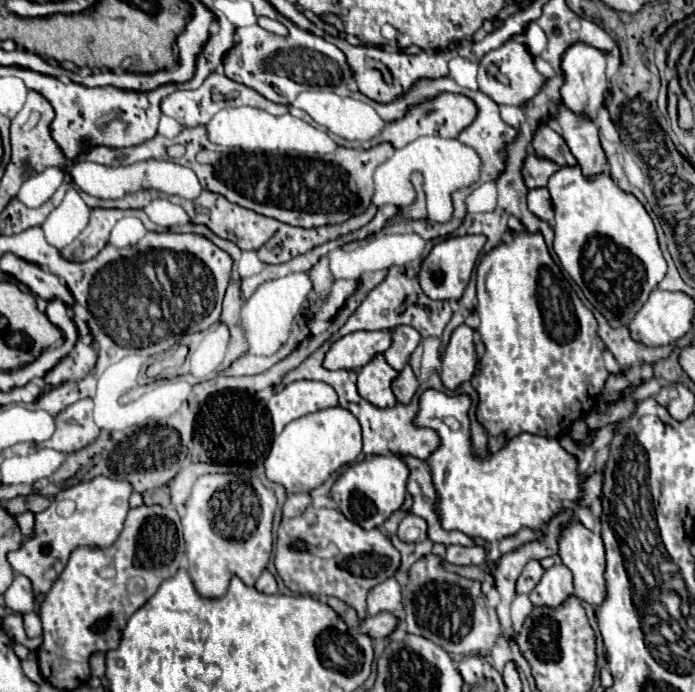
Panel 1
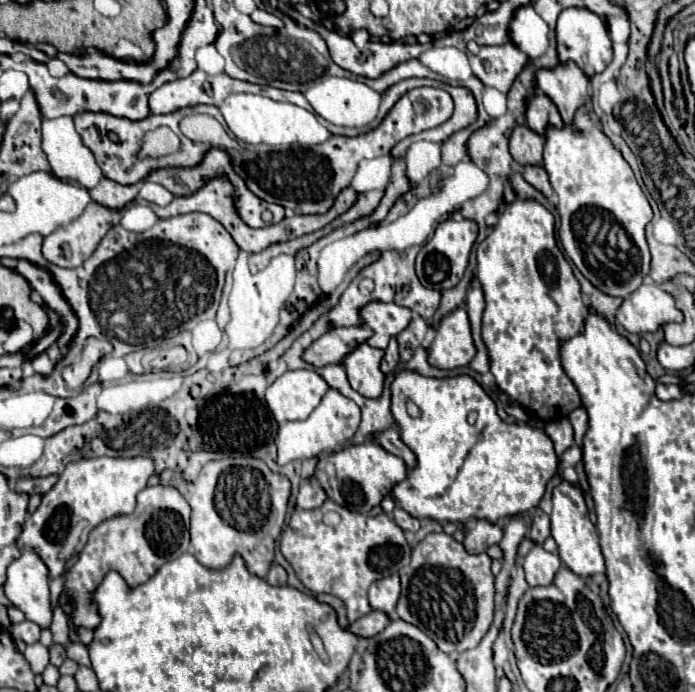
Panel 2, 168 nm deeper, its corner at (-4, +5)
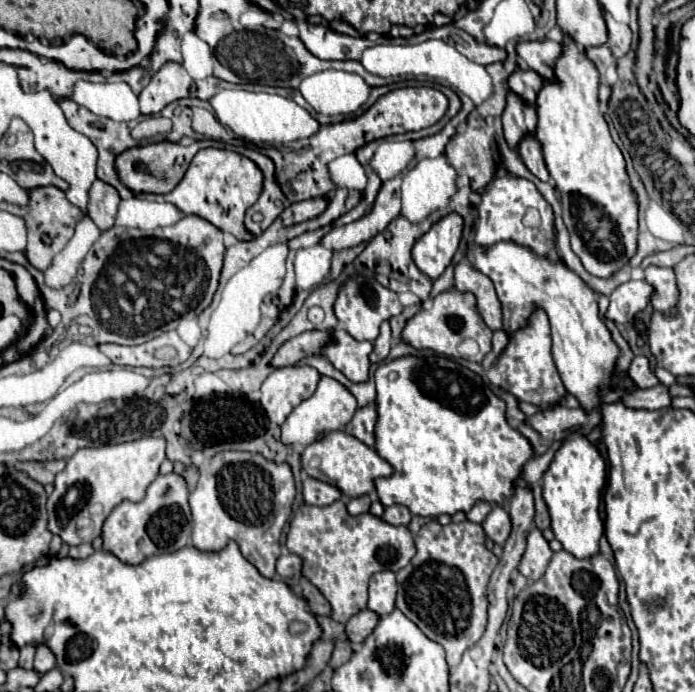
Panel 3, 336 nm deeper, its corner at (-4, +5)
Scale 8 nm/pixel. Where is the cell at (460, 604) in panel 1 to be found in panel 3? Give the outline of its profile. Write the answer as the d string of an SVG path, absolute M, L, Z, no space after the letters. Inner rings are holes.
M438 521L426 523L414 537L416 555L396 573L398 597L396 607L418 625L418 629L446 649L450 669L460 663L462 653L478 643L486 629L488 579L498 559L484 545L482 525L462 521L442 527Z

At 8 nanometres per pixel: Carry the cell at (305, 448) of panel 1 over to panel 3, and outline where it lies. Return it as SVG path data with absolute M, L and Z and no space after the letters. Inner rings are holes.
M322 377L320 383L318 383L316 393L310 399L302 401L290 413L290 417L286 419L286 423L282 425L282 443L284 445L294 445L294 443L310 445L310 443L316 441L316 437L320 433L342 431L348 425L348 419L352 419L352 415L356 413L356 407L358 405L356 405L354 395L344 385L340 385L338 381L334 381L330 377Z

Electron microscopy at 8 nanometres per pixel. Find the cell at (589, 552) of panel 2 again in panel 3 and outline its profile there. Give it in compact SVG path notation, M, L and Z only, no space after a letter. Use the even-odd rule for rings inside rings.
M570 433L542 477L542 497L548 505L556 539L562 543L564 551L576 555L576 559L590 559L598 553L598 541L604 529L598 507L604 483L606 465L598 449L590 445L584 435Z

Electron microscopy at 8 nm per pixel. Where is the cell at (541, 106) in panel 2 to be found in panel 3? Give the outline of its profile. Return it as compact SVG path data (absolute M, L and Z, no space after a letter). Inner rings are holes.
M518 69L508 77L508 87L516 95L520 95L520 99L524 99L524 103L528 103L530 107L536 107L536 95L540 93L540 87L544 87L544 81L534 71Z

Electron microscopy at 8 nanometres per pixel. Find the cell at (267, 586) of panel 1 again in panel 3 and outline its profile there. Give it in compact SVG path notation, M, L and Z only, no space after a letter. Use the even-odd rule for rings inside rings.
M284 553L278 563L276 563L276 573L282 577L282 579L290 579L290 577L298 577L300 575L300 569L302 569L302 561L298 555L292 555L292 553Z

